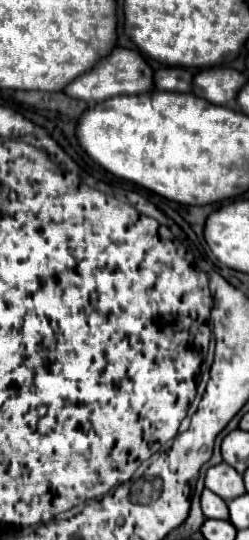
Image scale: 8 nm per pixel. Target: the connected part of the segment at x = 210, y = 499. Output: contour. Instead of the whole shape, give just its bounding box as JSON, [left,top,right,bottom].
[201,490,229,520]

